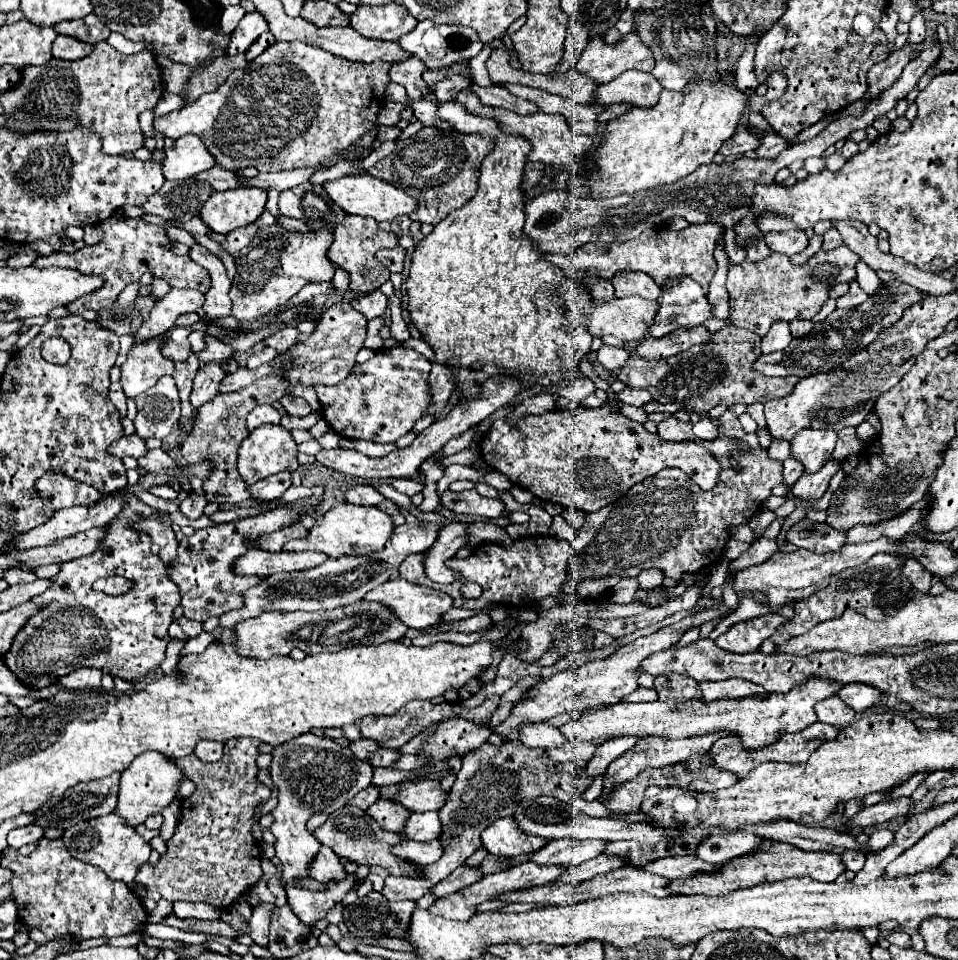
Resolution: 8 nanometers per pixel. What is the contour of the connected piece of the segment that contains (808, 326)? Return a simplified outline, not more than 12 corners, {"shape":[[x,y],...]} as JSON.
{"shape":[[806,319],[790,323],[792,337],[800,339],[814,331]]}

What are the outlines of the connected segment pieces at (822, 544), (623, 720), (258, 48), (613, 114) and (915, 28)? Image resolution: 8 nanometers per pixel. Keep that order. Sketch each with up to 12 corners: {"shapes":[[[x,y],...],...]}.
{"shapes":[[[802,519],[786,539],[800,549],[832,553],[846,531]],[[838,683],[736,701],[620,701],[560,727],[566,741],[726,731],[748,749],[816,723]],[[264,31],[246,51],[246,59],[252,61],[276,39]],[[612,105],[600,113],[598,123],[610,119],[626,111],[626,105]],[[918,13],[910,21],[910,45],[926,39],[926,23]]]}

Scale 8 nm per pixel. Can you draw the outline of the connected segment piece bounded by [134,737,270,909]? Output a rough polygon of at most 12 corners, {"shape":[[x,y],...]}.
{"shape":[[262,741],[176,767],[196,785],[156,865],[170,903],[226,909],[260,881]]}

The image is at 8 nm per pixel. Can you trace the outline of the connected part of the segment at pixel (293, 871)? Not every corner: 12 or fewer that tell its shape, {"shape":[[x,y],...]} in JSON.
{"shape":[[312,733],[274,747],[270,831],[282,881],[310,877],[314,813],[370,785],[346,743]]}

